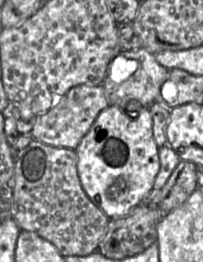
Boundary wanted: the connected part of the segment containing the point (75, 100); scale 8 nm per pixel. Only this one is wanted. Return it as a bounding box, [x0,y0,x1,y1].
[31,85,110,150]

